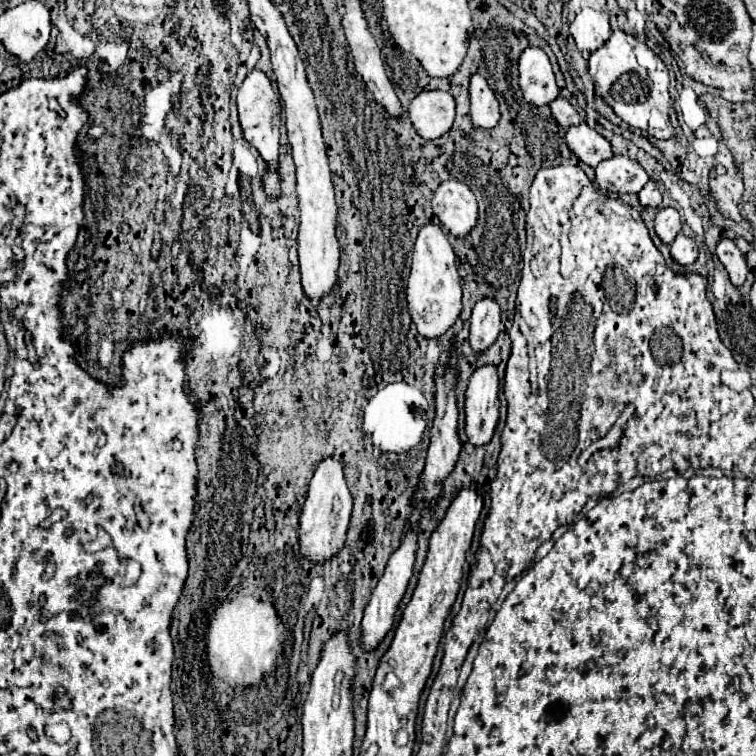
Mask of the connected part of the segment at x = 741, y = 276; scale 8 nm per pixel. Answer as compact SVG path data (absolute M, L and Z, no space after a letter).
M722 238L722 240L718 242L718 246L716 246L716 256L718 256L718 260L724 264L724 268L728 270L730 282L732 282L734 286L744 284L748 270L746 270L746 262L744 262L738 246L734 244L734 240Z

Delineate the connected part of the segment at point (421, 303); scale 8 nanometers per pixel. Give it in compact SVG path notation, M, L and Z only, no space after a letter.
M424 224L420 228L416 244L414 244L414 260L412 272L408 278L408 310L418 326L418 332L424 338L438 338L442 336L458 318L462 310L462 290L456 272L456 254L438 224Z

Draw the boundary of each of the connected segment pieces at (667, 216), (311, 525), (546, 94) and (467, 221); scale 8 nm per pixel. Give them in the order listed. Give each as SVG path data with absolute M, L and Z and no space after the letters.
M662 208L662 210L656 214L654 230L656 230L656 234L660 236L662 242L672 244L674 238L678 236L678 232L682 230L682 222L680 222L678 210L676 210L676 208Z
M326 456L318 466L308 486L308 498L300 516L300 550L312 562L324 562L332 558L346 540L348 520L352 512L352 496L344 480L344 468L332 456Z
M526 48L520 56L520 88L524 92L524 100L534 106L550 104L558 94L556 78L552 64L542 48Z
M454 178L438 186L432 198L432 210L440 218L442 226L458 238L466 236L478 218L474 192Z

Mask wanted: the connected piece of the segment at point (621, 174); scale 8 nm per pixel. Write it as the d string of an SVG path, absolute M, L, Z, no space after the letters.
M612 156L596 166L596 182L608 192L638 194L648 180L648 172L628 156Z

